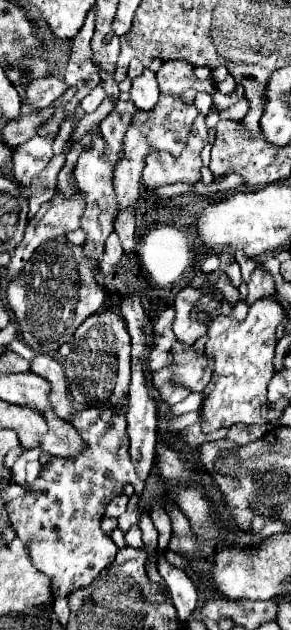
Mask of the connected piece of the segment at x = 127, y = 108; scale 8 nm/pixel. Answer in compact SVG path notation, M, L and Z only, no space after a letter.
M131 99L129 101L117 101L113 111L103 119L103 123L99 127L103 131L103 137L107 139L105 155L113 163L119 157L119 147L123 143L125 131L127 131L127 127L129 127L135 113L137 113L137 107L135 107L135 103Z

